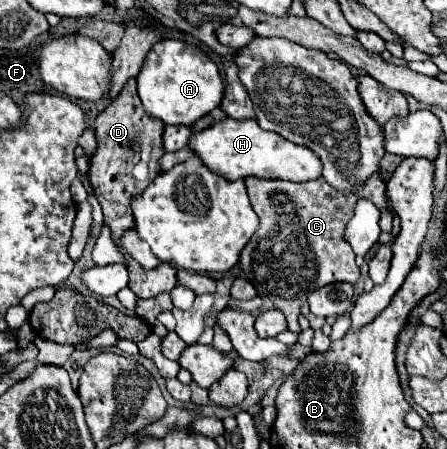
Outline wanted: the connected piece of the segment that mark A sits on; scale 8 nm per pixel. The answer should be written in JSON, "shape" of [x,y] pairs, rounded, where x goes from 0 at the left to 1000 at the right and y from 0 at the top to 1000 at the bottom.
{"shape":[[[358,89],[331,116],[327,138],[304,174],[309,214],[331,249],[367,276],[430,281],[443,263],[492,236],[501,187],[483,143],[447,107],[407,89]]]}

